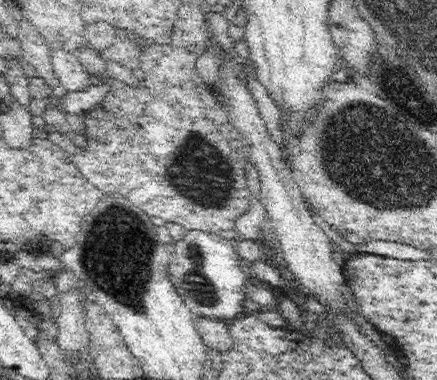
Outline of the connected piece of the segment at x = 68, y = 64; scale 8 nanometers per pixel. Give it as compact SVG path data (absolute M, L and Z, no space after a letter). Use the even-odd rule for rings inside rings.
M51 48L50 62L58 84L65 93L82 91L90 86L90 74L81 66L74 53L67 49Z

